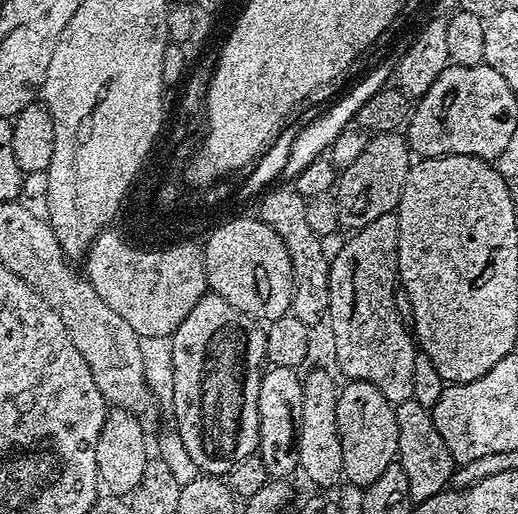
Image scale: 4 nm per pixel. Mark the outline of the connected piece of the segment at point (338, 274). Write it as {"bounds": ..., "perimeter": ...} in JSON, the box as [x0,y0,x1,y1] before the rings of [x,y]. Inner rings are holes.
{"bounds":[327,212,419,406],"perimeter":[[[392,212],[375,218],[375,222],[367,222],[367,226],[356,229],[353,236],[332,257],[329,266],[329,311],[327,325],[331,331],[331,338],[335,342],[336,367],[349,380],[371,382],[371,386],[378,388],[389,403],[396,406],[410,399],[413,392],[413,371],[417,368],[419,348],[415,343],[412,331],[401,321],[397,313],[397,300],[393,297],[393,287],[399,284],[397,275],[397,247],[399,246],[399,226],[396,215]]]}

